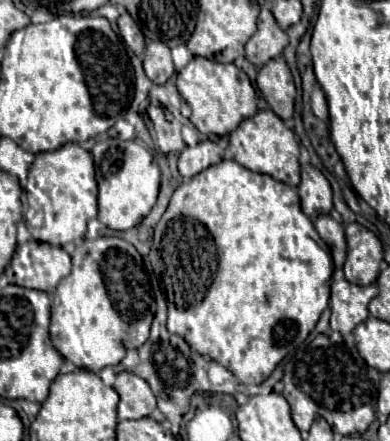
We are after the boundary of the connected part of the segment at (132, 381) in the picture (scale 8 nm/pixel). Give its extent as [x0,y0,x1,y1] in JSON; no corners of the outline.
[113,373,155,419]

